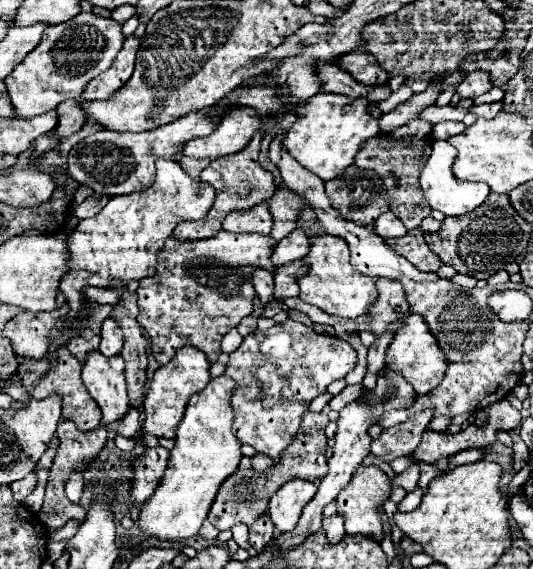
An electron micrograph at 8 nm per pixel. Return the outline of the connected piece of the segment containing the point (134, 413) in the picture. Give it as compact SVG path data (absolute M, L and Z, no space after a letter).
M130 409L124 415L122 423L118 425L118 435L126 437L126 439L132 439L136 435L136 431L138 431L138 425L140 425L140 411L138 409Z

